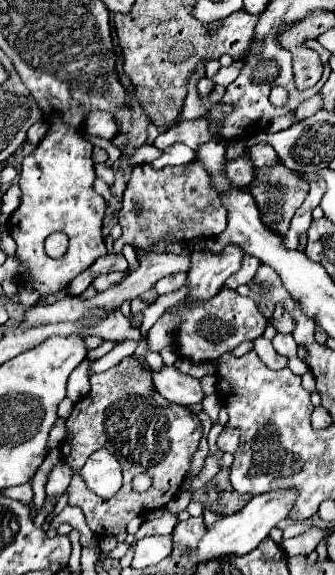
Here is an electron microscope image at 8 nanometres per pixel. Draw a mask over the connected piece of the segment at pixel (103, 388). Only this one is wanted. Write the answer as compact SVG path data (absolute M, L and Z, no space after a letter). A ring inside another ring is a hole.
M124 357L112 369L94 373L90 385L90 393L74 405L72 415L66 419L66 439L60 451L74 471L78 471L94 451L110 451L122 465L124 485L112 499L102 499L86 489L84 481L74 475L66 491L68 505L82 509L88 527L98 537L120 535L126 533L130 519L164 507L178 493L184 475L190 471L192 453L202 439L202 423L188 407L168 403L158 395L152 387L152 379L144 379L144 367L136 363L136 357ZM138 473L152 477L152 487L142 495L134 493L130 485L132 477Z

